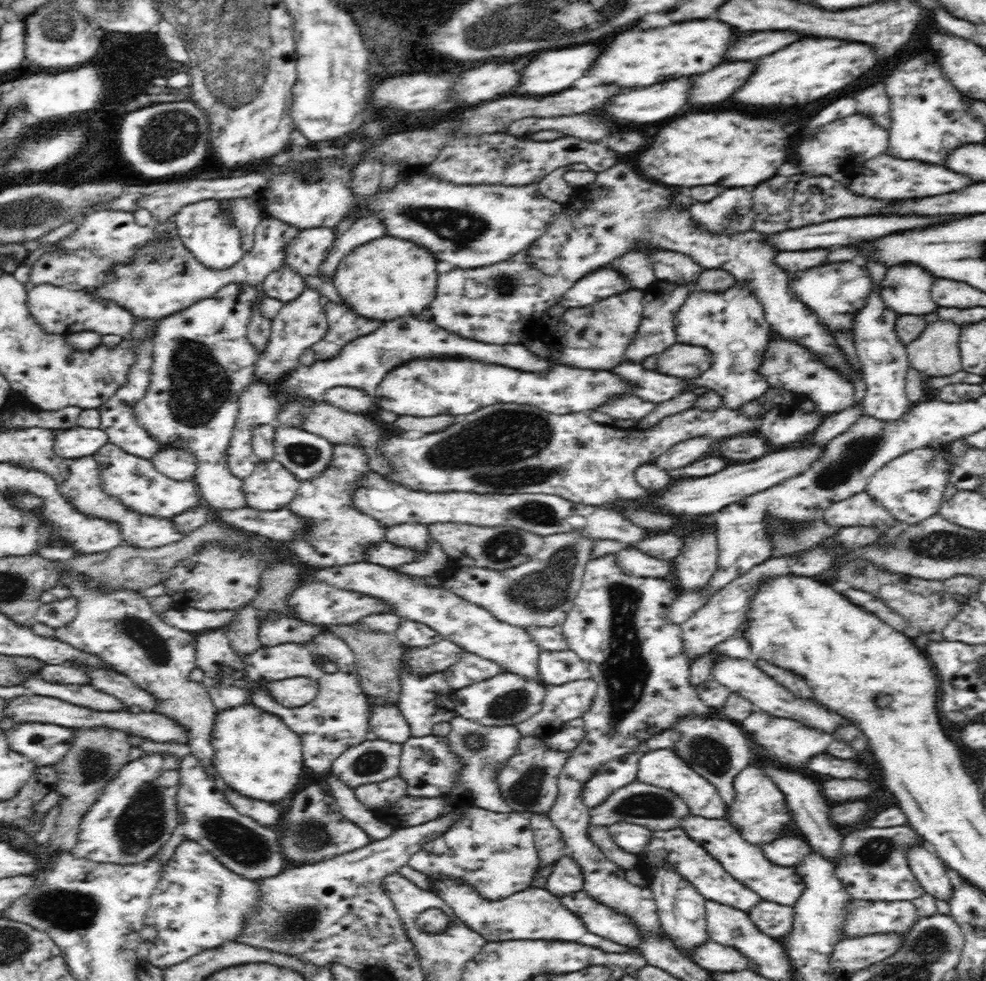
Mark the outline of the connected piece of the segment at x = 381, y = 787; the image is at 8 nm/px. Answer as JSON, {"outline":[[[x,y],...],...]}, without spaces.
{"outline":[[[400,775],[372,784],[362,784],[354,788],[356,799],[367,808],[376,810],[376,806],[392,806],[393,802],[407,795],[407,784]]]}

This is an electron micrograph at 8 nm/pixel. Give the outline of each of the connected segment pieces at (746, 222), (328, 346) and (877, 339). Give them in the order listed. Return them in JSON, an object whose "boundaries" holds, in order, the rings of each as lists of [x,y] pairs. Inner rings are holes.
{"boundaries":[[[[728,188],[712,202],[690,206],[690,212],[710,232],[746,232],[754,222],[752,194],[744,188]]],[[[325,300],[323,307],[329,327],[322,340],[311,346],[317,361],[330,360],[338,356],[338,352],[350,341],[356,340],[358,336],[366,336],[374,332],[382,324],[370,318],[358,316],[344,304]]],[[[868,262],[866,268],[872,274],[874,288],[872,288],[865,307],[858,312],[858,316],[853,318],[851,328],[852,340],[867,386],[862,407],[866,415],[877,420],[896,422],[912,406],[905,391],[907,372],[911,364],[907,357],[906,347],[900,342],[895,329],[895,322],[899,314],[890,310],[883,303],[879,293],[882,288],[880,282],[882,282],[888,268],[880,266],[880,264],[874,264],[874,262]]]]}

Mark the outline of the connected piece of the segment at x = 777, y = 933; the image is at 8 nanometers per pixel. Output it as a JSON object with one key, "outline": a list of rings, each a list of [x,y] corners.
{"outline":[[[764,899],[749,908],[747,913],[762,932],[777,940],[784,938],[792,930],[795,919],[793,906]]]}

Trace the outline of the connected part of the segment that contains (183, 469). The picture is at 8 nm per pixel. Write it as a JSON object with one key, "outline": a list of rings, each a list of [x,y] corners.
{"outline":[[[183,448],[160,449],[151,461],[158,472],[172,480],[190,480],[195,476],[194,455]]]}

